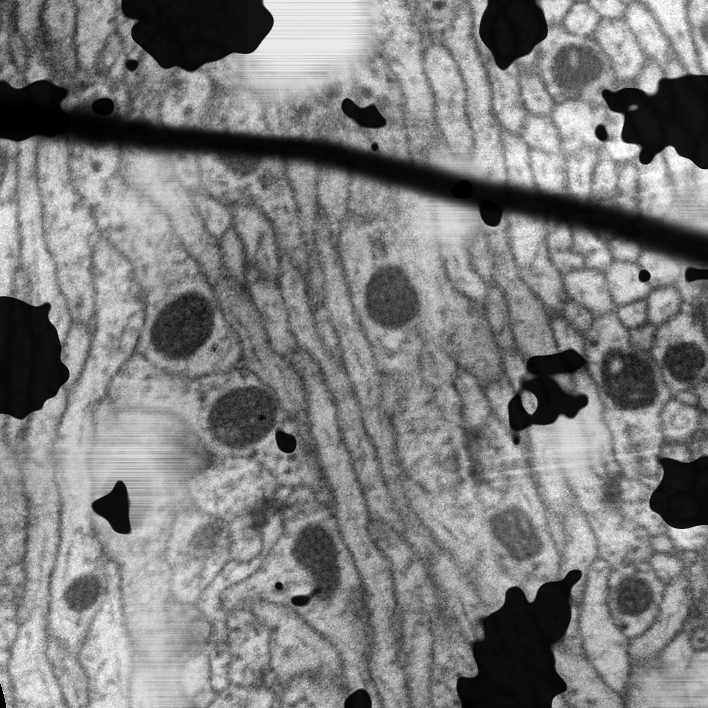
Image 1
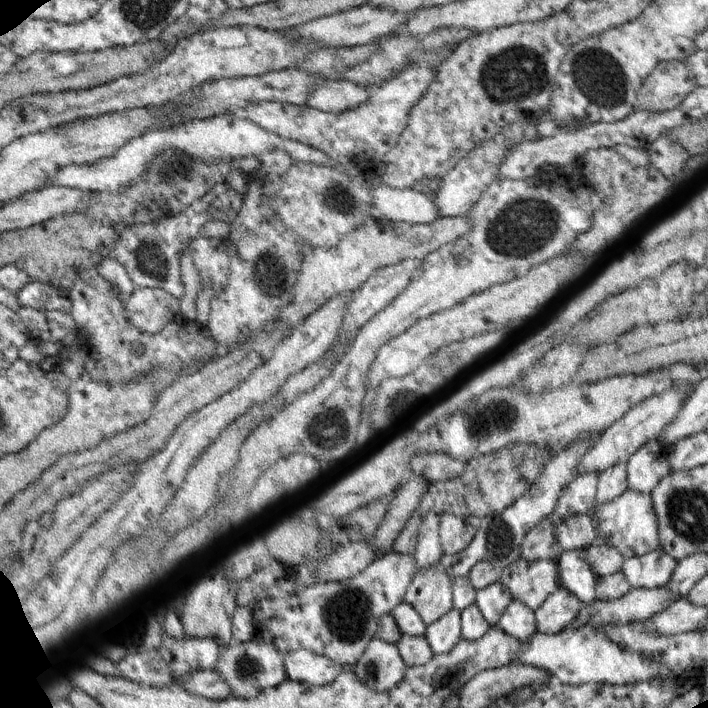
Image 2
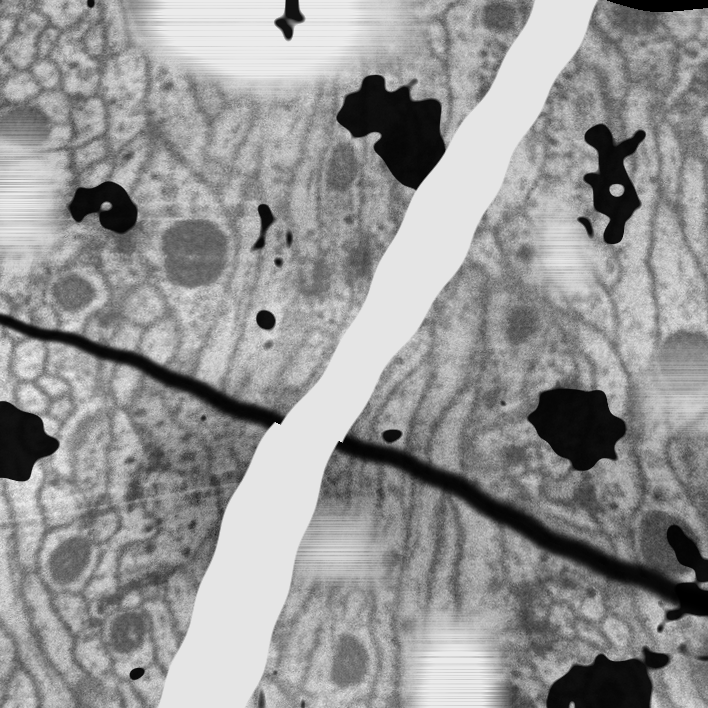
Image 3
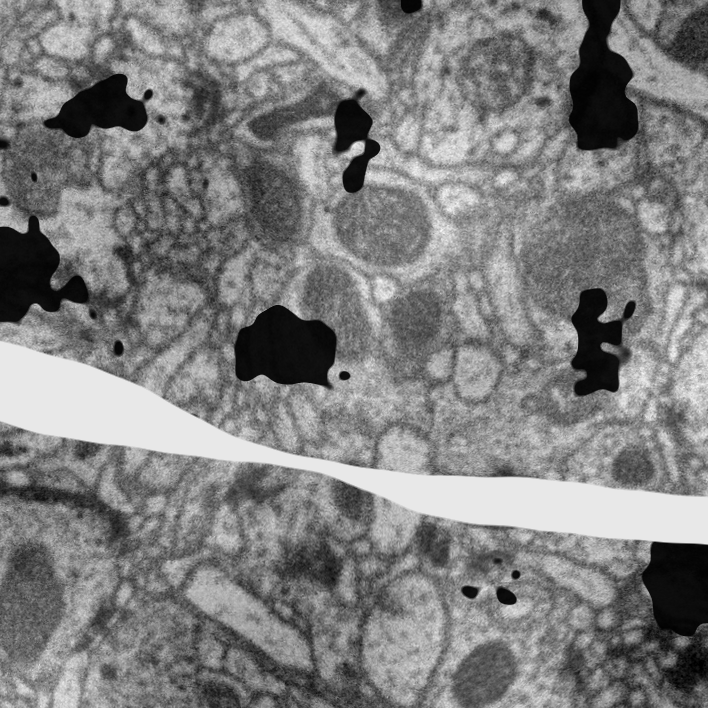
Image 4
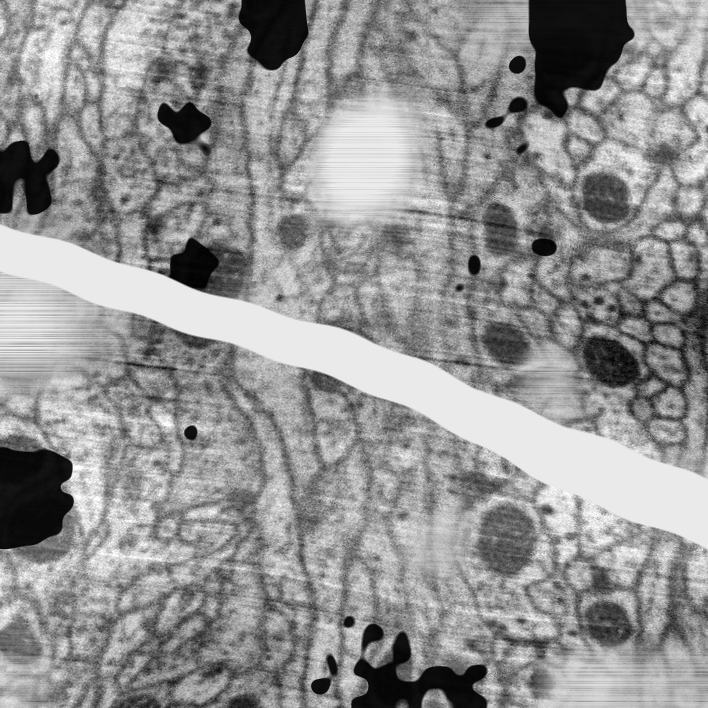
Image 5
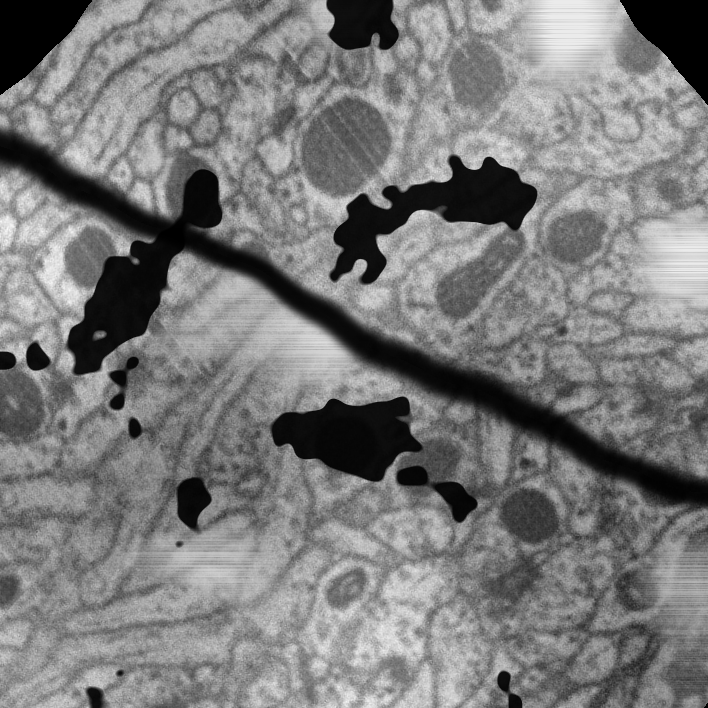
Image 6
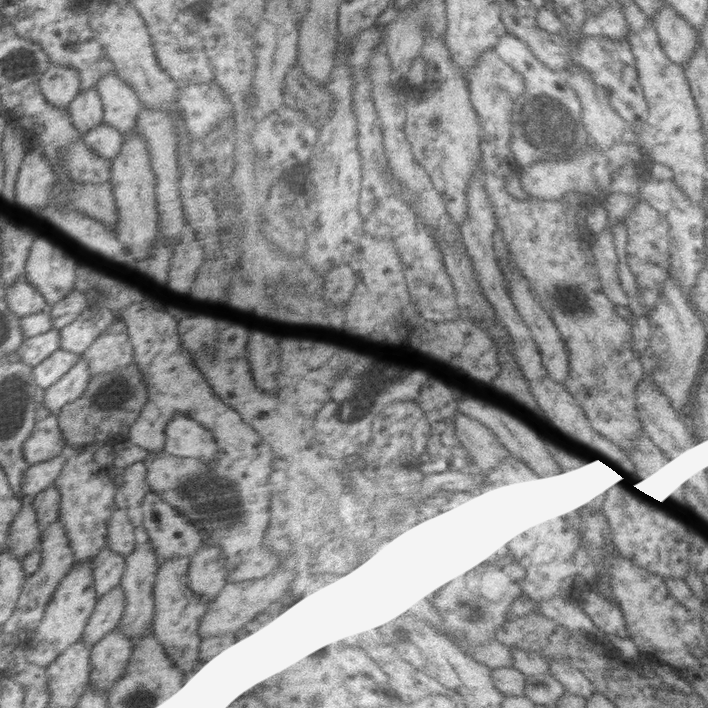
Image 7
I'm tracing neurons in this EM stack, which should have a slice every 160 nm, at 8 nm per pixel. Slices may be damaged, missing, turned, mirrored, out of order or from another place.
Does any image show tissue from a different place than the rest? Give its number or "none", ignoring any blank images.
4

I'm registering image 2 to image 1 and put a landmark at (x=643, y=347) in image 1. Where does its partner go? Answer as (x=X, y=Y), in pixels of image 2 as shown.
(x=377, y=628)

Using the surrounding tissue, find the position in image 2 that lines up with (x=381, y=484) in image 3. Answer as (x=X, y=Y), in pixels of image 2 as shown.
(x=253, y=447)

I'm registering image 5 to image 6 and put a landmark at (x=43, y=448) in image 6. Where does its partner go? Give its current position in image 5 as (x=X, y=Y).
(x=510, y=41)

